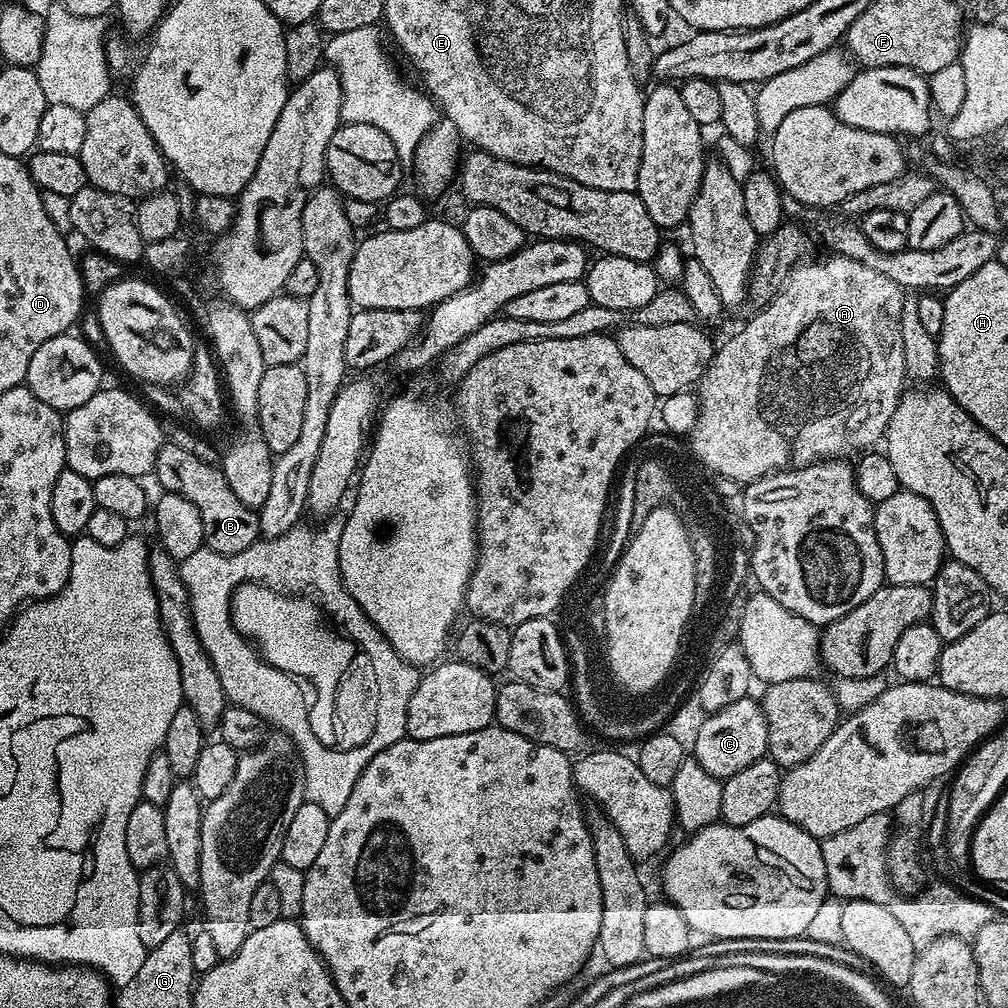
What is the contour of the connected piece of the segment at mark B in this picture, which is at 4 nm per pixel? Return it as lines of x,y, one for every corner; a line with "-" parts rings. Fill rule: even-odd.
166,443
158,450
154,477
161,484
164,492
177,492
182,498
190,498
202,514
204,527
204,547
223,556
242,554
251,544
261,539
260,517
257,509
251,508
234,494
221,469
214,464
207,464
177,446

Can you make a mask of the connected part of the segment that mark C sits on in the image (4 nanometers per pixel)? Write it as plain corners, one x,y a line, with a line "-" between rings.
751,695
744,696
722,710
705,715
696,732
694,759
707,774
716,776
721,782
750,766
750,762
758,762
768,756
768,727
764,709
759,699
752,699

